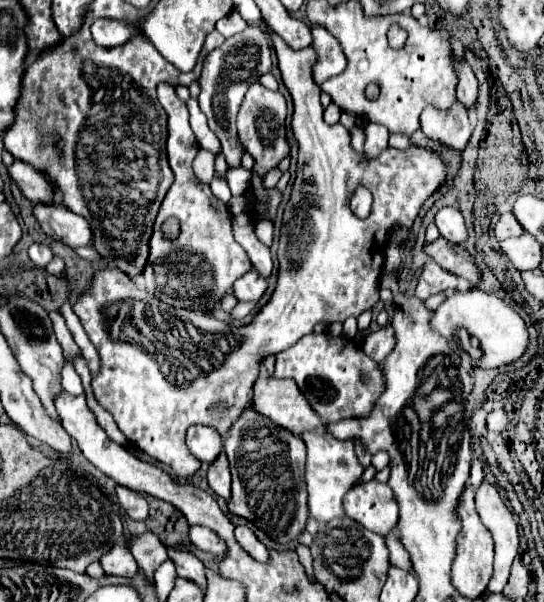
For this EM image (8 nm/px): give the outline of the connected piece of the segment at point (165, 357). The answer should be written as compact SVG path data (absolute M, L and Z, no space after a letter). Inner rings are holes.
M270 28L268 32L278 56L282 82L294 100L292 128L300 144L298 174L290 202L284 210L284 224L278 246L278 286L270 302L260 310L252 324L234 328L202 312L170 308L154 294L138 290L130 276L122 270L104 268L94 272L88 288L82 290L78 302L74 304L74 312L100 356L100 372L96 378L92 378L94 398L114 416L120 432L130 442L134 442L148 456L168 464L180 478L192 477L201 467L201 462L190 453L185 443L188 426L214 426L222 438L226 438L228 428L250 402L250 392L258 378L262 358L294 346L302 336L310 334L318 322L344 322L348 316L360 316L364 310L374 308L374 304L380 300L378 286L384 266L384 248L388 246L394 226L410 228L426 199L446 182L448 176L446 162L440 158L440 154L422 146L410 146L408 150L386 148L376 158L366 158L364 154L354 152L350 146L348 128L342 124L330 126L322 120L320 88L312 78L312 68L316 64L314 48L308 46L302 50L292 50ZM358 186L366 186L374 194L372 214L366 220L356 218L348 206L350 194L354 194Z

